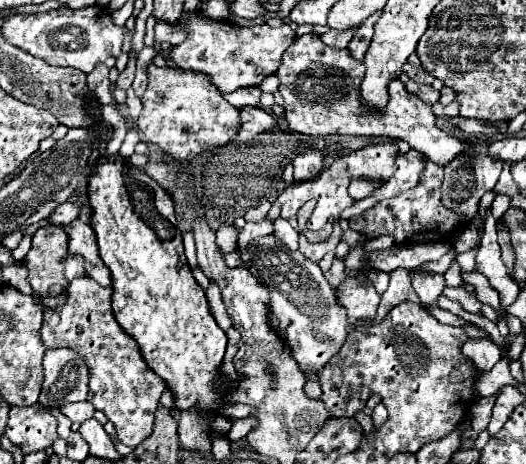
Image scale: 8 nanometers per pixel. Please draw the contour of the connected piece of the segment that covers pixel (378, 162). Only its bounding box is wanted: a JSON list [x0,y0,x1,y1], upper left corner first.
[279,143,399,261]

